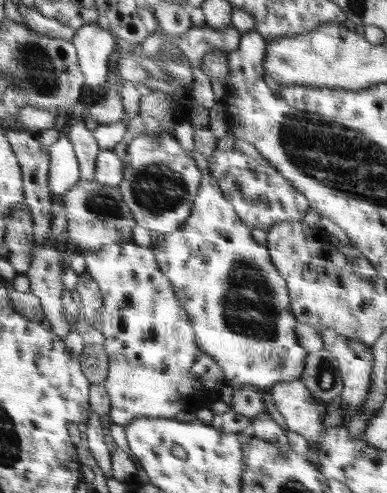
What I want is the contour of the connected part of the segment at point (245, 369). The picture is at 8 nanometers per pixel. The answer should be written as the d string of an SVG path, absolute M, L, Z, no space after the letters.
M210 173L203 175L202 185L199 187L199 194L195 203L195 211L188 217L187 221L183 223L178 231L174 231L172 234L159 235L153 251L163 274L171 280L175 295L179 299L180 307L184 309L184 312L187 313L191 320L191 326L194 328L195 340L199 344L199 348L219 362L220 367L223 367L224 375L227 376L229 385L234 390L247 385L267 389L280 382L301 379L301 375L307 365L306 359L308 359L308 355L311 352L302 349L298 343L298 338L295 334L295 327L298 324L298 320L295 313L292 313L291 293L287 290L286 280L279 274L279 271L276 271L277 267L274 267L274 264L270 261L270 257L268 257L269 249L262 247L260 243L256 243L252 239L250 229L239 218L239 214L236 213L234 205L226 197L222 196L218 181Z

